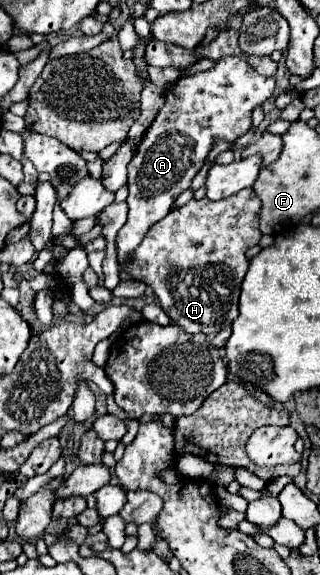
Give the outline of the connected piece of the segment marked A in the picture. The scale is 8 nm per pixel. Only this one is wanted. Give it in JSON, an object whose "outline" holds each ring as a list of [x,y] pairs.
{"outline":[[[240,56],[220,58],[212,70],[184,76],[170,86],[164,106],[160,108],[156,120],[150,124],[150,128],[146,130],[146,134],[142,138],[142,148],[138,148],[138,152],[134,154],[134,160],[130,160],[130,164],[128,164],[130,194],[128,194],[126,202],[128,202],[130,212],[128,212],[126,224],[120,228],[120,232],[116,236],[116,248],[118,248],[120,262],[128,260],[128,252],[132,252],[142,242],[148,228],[152,224],[156,224],[158,220],[162,220],[172,210],[172,204],[178,198],[178,194],[182,194],[186,188],[190,188],[192,178],[204,166],[204,160],[210,154],[214,142],[216,140],[234,142],[238,136],[252,130],[250,114],[252,114],[254,106],[264,104],[272,96],[272,92],[274,92],[274,78],[258,74]]]}

